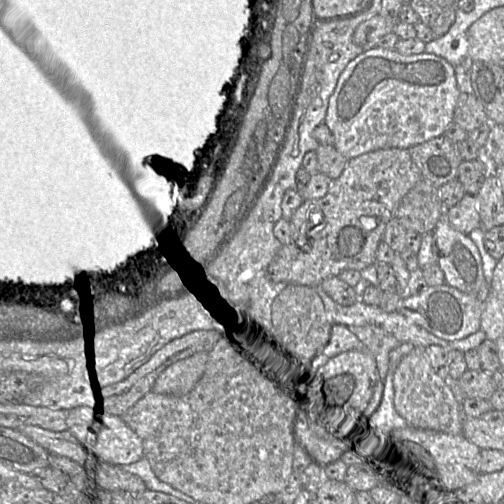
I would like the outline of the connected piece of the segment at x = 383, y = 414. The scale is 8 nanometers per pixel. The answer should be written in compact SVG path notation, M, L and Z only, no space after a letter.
M388 368L379 409L366 428L373 437L374 447L386 453L386 456L387 443L392 433L397 429L410 426L395 408L393 379L394 371Z

